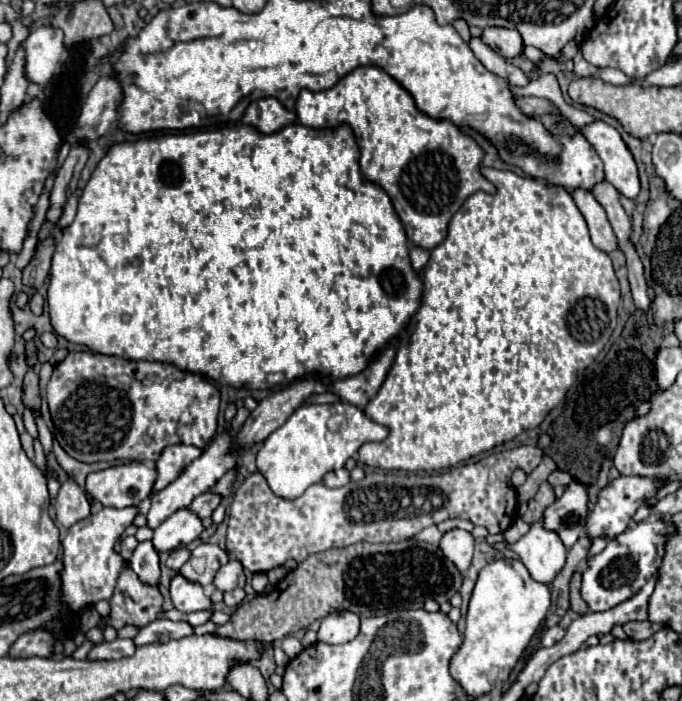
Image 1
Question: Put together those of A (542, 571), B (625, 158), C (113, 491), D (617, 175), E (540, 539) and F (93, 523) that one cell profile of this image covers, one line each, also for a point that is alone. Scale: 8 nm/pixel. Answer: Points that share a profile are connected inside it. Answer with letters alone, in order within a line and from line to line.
A E
B D
C
F

